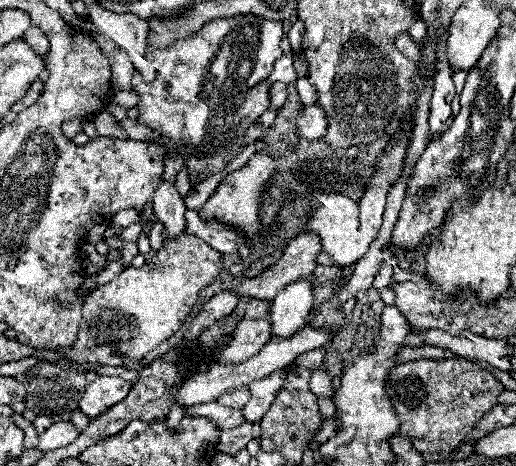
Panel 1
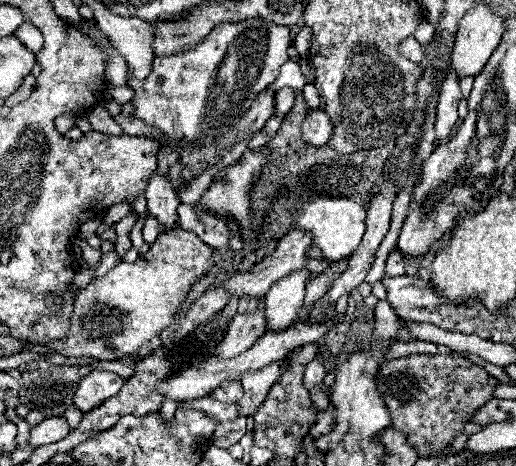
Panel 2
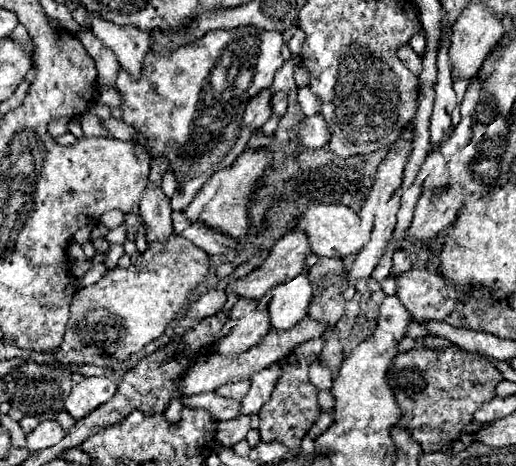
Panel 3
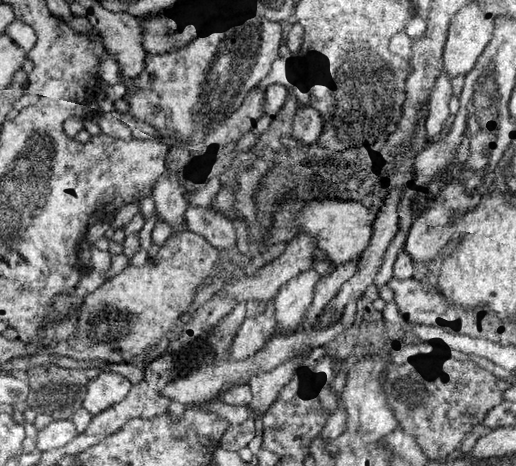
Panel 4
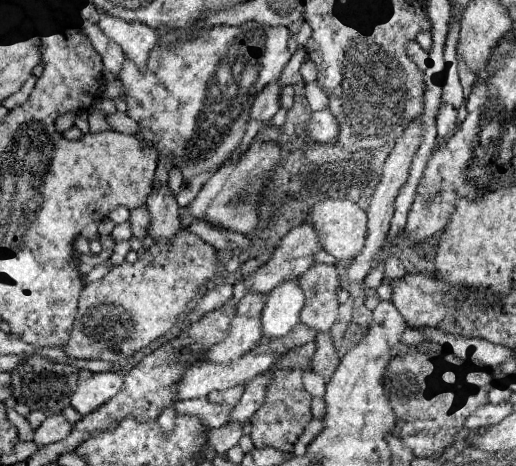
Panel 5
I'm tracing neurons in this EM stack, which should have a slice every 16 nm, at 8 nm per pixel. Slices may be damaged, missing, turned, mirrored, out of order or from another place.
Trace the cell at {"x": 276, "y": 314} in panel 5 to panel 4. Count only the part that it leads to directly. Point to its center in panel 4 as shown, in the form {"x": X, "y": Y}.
{"x": 290, "y": 304}

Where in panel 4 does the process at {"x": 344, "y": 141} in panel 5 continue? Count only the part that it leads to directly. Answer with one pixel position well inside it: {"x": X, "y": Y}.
{"x": 356, "y": 84}

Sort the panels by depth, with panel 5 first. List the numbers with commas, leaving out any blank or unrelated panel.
5, 3, 1, 2, 4

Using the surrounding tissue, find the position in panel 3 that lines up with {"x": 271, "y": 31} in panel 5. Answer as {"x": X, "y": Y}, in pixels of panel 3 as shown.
{"x": 264, "y": 36}

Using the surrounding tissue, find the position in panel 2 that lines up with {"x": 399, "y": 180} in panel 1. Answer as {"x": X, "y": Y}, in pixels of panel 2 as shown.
{"x": 406, "y": 185}

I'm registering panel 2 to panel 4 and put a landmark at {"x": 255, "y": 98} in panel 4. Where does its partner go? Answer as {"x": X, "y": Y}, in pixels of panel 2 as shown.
{"x": 263, "y": 101}

